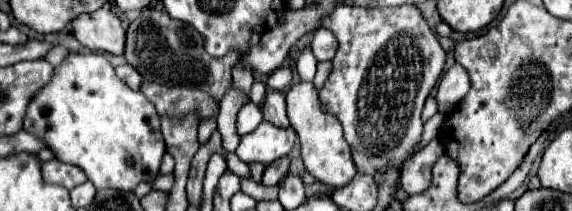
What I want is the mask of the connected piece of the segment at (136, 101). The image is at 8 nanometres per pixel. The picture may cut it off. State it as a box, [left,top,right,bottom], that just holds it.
[23,52,165,190]

